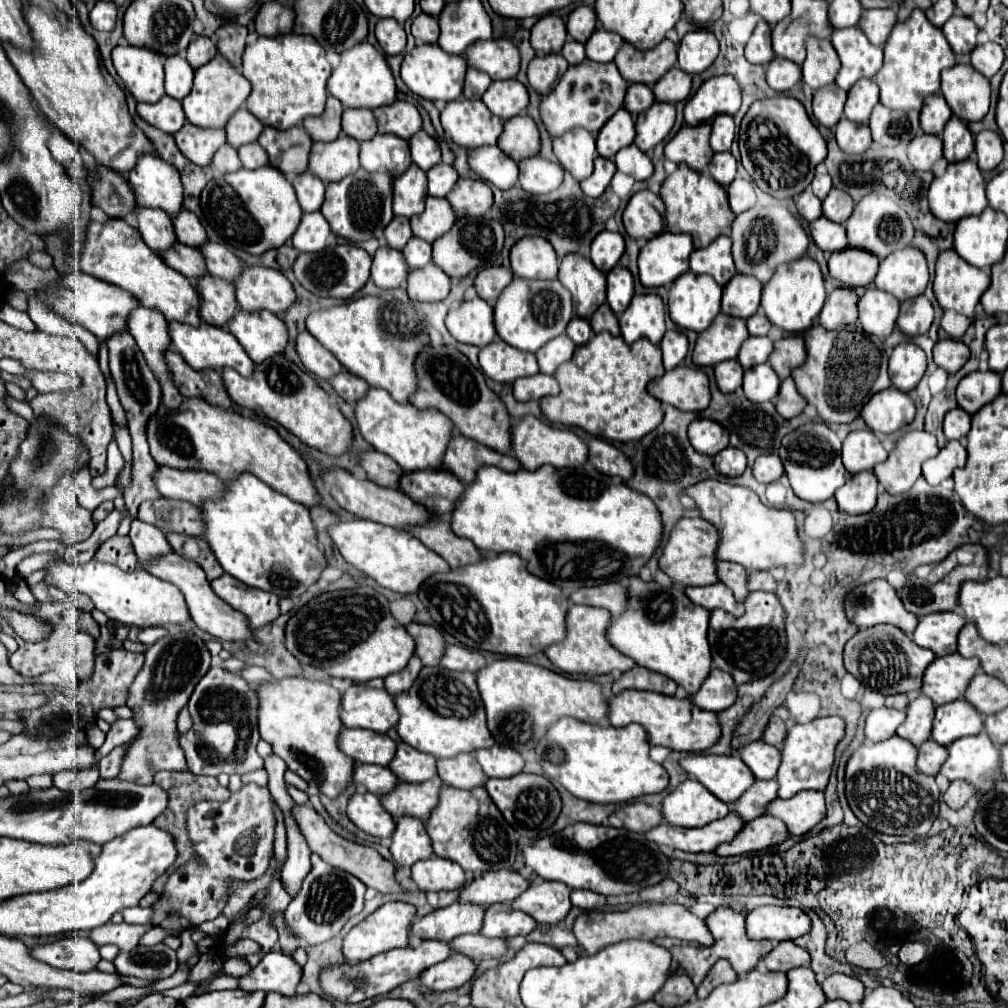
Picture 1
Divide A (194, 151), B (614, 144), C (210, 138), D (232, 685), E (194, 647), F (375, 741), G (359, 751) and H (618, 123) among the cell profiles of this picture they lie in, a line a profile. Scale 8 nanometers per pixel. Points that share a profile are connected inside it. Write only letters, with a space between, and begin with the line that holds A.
A C
B H
D
E
F G

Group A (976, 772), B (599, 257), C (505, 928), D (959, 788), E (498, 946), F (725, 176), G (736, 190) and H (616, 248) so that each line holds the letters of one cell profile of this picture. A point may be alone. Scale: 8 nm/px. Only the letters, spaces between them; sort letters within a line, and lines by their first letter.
A
B H
C
D
E
F
G

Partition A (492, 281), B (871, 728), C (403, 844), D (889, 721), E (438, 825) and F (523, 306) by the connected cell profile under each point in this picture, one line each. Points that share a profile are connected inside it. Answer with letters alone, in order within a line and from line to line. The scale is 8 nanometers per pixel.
A
B D
C
E
F

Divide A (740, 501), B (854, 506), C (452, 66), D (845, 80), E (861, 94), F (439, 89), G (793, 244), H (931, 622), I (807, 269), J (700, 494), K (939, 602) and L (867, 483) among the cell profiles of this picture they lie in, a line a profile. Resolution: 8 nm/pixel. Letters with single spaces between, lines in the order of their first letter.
A J
B L
C F
D
E
G
H
I
K

